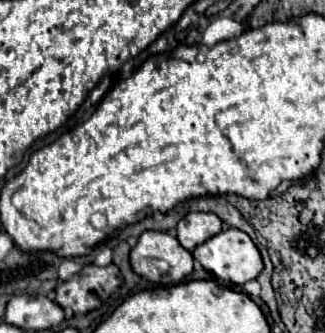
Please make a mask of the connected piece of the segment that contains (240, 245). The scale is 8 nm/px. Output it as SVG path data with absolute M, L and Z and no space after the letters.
M225 229L221 233L217 233L215 237L211 237L209 241L205 241L203 245L195 247L193 251L195 261L199 261L209 273L213 273L213 277L221 279L221 281L229 281L233 285L243 285L251 279L255 279L261 271L263 271L263 261L259 255L259 249L255 247L255 243L249 239L249 235L241 233L239 229Z

